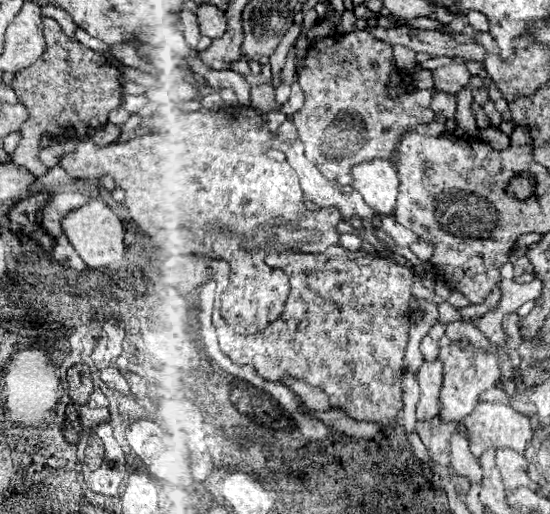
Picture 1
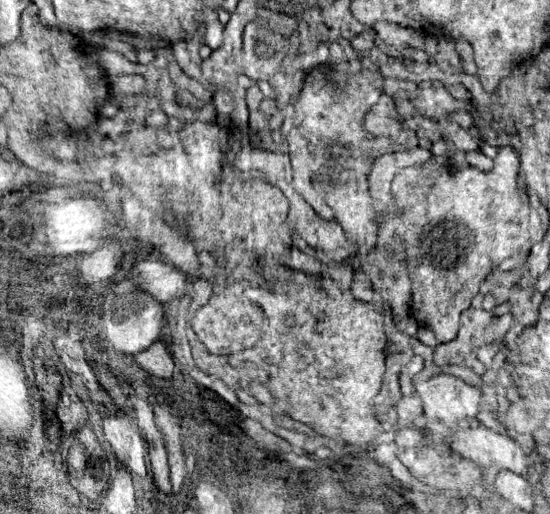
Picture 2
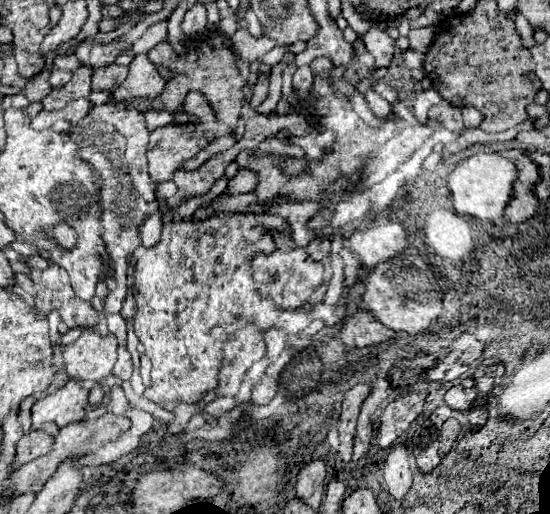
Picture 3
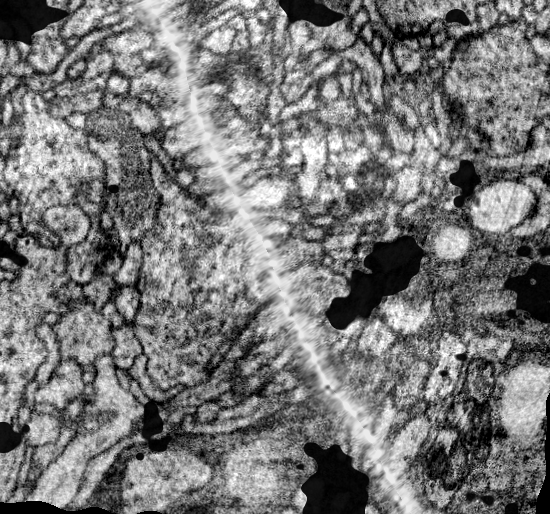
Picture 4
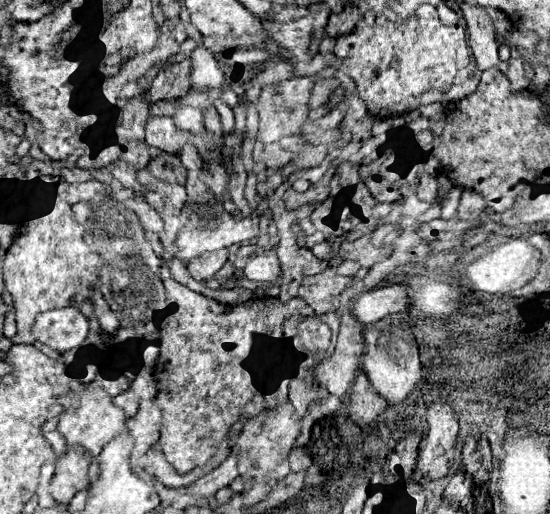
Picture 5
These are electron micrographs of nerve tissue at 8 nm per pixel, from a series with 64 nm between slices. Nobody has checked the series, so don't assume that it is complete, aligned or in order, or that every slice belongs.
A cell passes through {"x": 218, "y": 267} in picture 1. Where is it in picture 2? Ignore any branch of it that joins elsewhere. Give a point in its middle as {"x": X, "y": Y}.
{"x": 322, "y": 354}

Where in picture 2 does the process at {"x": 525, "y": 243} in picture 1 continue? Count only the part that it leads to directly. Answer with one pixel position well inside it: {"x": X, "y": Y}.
{"x": 515, "y": 263}

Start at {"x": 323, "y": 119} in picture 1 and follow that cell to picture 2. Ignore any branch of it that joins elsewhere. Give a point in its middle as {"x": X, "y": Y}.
{"x": 331, "y": 106}

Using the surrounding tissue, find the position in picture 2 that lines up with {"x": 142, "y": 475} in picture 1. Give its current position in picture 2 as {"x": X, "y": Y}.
{"x": 122, "y": 470}

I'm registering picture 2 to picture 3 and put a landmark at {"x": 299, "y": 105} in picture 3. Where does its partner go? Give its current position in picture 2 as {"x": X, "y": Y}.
{"x": 241, "y": 139}

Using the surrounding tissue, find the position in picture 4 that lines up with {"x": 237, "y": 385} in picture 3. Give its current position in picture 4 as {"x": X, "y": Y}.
{"x": 237, "y": 383}

